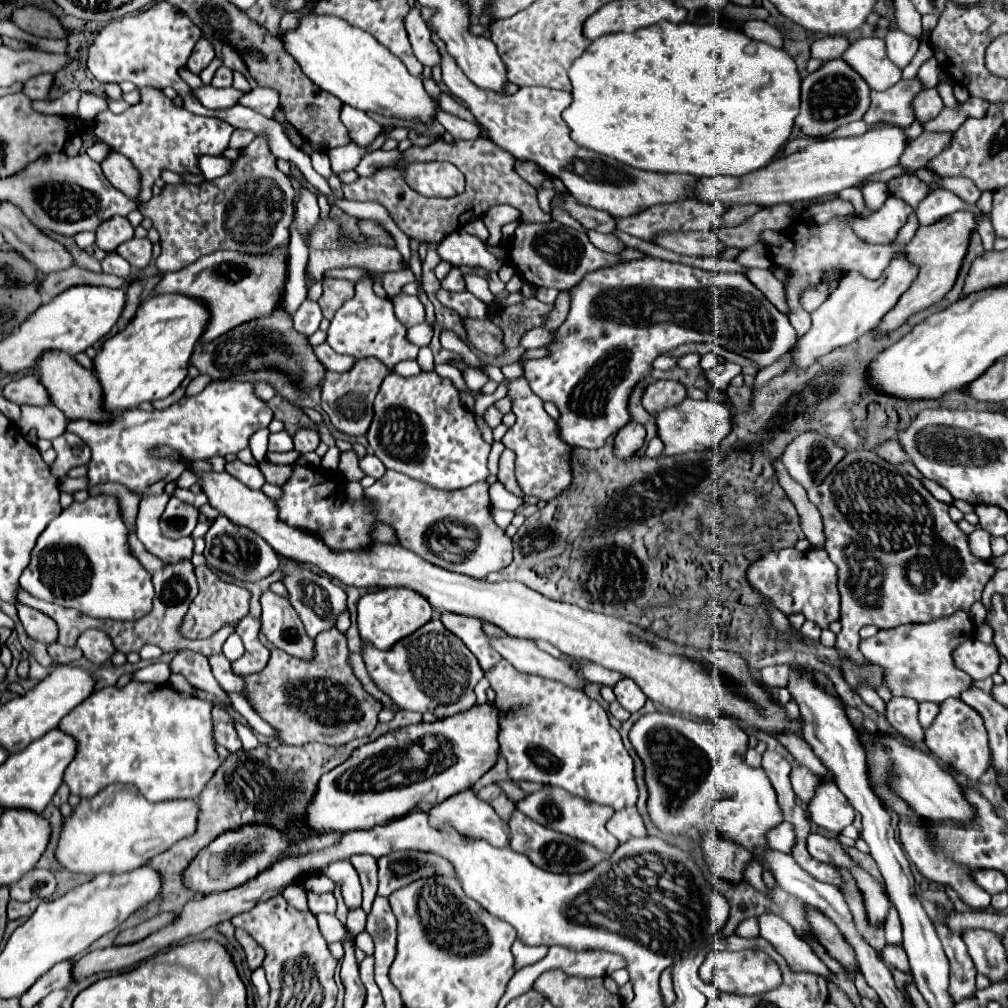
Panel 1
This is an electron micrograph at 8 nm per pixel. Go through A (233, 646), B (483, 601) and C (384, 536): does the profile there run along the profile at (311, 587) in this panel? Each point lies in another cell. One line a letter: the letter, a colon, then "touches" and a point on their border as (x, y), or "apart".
A: apart
B: touches (298, 562)
C: apart

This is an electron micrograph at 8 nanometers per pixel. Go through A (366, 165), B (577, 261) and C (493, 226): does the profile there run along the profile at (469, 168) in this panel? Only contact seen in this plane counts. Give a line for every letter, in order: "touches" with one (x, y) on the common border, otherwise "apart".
A: touches (383, 166)
B: touches (535, 222)
C: touches (504, 204)

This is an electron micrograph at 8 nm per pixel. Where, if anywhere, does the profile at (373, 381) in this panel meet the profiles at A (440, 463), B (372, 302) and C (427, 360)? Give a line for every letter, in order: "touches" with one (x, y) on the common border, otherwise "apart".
A: touches (373, 403)
B: touches (377, 359)
C: apart

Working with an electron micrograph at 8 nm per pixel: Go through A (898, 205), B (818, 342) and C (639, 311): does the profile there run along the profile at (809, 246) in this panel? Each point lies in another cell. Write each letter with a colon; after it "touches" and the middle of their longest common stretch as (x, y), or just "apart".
A: touches (865, 240)
B: touches (868, 277)
C: touches (792, 326)

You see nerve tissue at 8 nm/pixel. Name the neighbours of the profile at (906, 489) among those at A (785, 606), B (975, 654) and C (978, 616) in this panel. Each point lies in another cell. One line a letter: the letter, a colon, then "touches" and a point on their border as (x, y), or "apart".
A: touches (837, 580)
B: apart
C: touches (973, 603)

